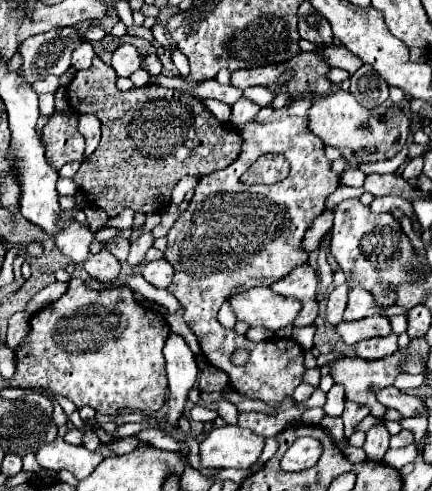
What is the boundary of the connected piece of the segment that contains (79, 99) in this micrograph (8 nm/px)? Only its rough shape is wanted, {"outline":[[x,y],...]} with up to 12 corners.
{"outline":[[94,57],[68,85],[102,121],[72,179],[108,215],[162,213],[242,135],[198,99],[116,87]]}

